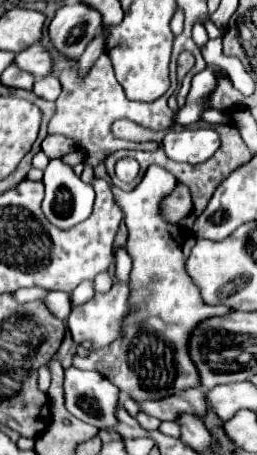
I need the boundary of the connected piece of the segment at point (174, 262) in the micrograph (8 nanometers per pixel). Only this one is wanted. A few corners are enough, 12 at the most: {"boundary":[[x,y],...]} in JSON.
{"boundary":[[147,169],[111,187],[129,229],[135,311],[123,337],[73,359],[137,403],[199,387],[187,337],[231,307],[185,271],[191,233]]}

